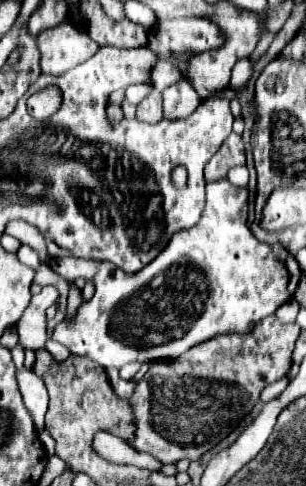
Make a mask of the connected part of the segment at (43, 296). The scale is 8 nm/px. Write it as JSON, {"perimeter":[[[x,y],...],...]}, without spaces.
{"perimeter":[[[45,287],[39,295],[31,297],[29,307],[25,309],[23,317],[17,323],[18,343],[22,345],[23,349],[39,351],[39,349],[45,347],[45,341],[47,341],[47,317],[45,317],[45,311],[51,305],[55,305],[57,299],[59,299],[59,293],[57,293],[55,287]]]}

